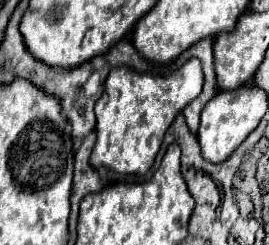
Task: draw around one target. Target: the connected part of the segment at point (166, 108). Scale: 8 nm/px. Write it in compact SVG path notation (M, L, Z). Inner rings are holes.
M190 58L182 68L168 76L136 74L130 68L112 68L104 94L96 100L96 144L92 150L92 166L108 168L120 174L146 174L160 150L164 134L178 112L188 106L202 92L200 60Z

